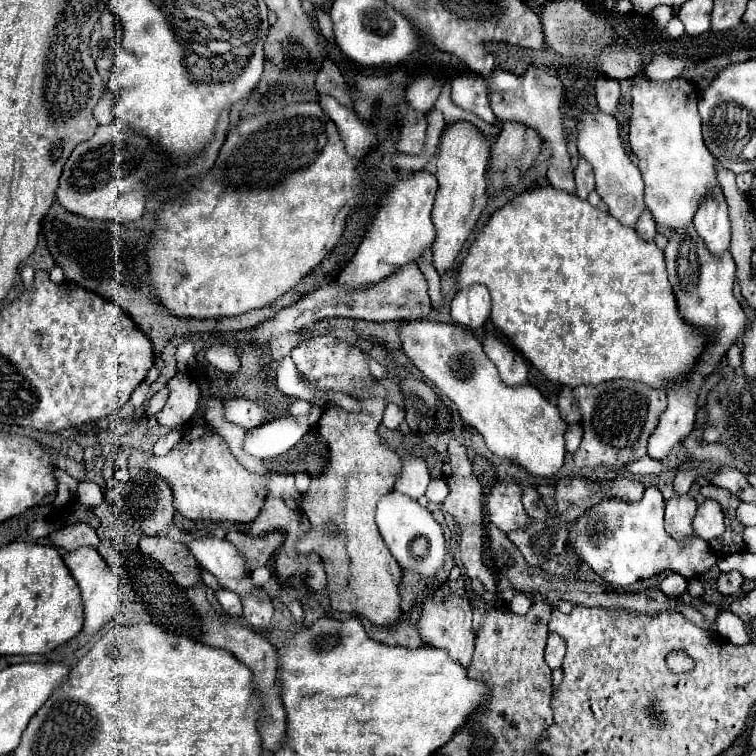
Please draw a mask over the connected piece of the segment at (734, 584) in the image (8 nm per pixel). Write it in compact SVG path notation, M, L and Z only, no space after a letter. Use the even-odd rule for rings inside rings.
M721 572L719 578L717 578L717 590L719 590L721 594L725 594L725 596L737 594L739 588L741 588L741 584L743 584L741 572L727 572L727 574Z

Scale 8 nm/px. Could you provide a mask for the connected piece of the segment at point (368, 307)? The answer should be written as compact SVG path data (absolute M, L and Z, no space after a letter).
M413 262L413 264L399 268L393 276L387 276L385 280L381 280L379 284L375 284L371 288L339 292L337 284L327 284L327 286L303 296L299 302L291 304L289 308L283 308L281 312L277 312L275 318L251 328L245 340L255 342L255 344L265 344L275 334L297 332L311 322L317 322L323 318L335 318L335 316L361 318L361 320L371 320L371 322L389 322L389 320L421 320L421 318L427 318L429 312L431 312L431 302L429 302L429 294L427 294L427 280L421 274L419 266Z

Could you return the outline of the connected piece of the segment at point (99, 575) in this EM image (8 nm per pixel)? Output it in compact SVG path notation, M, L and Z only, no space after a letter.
M79 548L77 552L67 552L65 554L65 564L71 570L71 576L75 578L77 586L81 588L83 596L83 608L85 608L85 624L83 632L85 634L97 634L111 618L117 616L121 604L125 602L125 592L123 586L115 574L115 570L99 556L97 550L93 548Z

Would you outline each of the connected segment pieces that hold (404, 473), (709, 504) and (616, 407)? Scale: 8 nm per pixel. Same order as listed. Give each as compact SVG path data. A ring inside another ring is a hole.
M403 458L401 462L401 470L397 474L397 482L395 482L395 490L417 500L425 494L427 484L429 484L429 472L427 466L421 458Z
M705 500L697 508L693 528L695 528L695 534L703 540L719 538L725 532L725 520L723 520L721 506L715 500Z
M613 380L599 386L579 386L575 388L575 398L583 426L583 440L575 454L577 466L623 470L627 464L647 456L647 438L655 430L657 418L667 406L665 390L633 380Z

